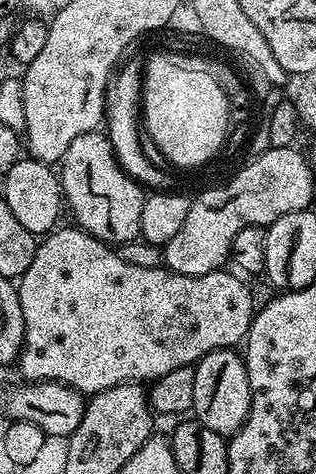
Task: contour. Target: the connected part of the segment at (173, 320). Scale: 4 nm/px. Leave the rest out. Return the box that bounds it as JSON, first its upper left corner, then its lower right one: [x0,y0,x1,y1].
[17,227,255,395]

